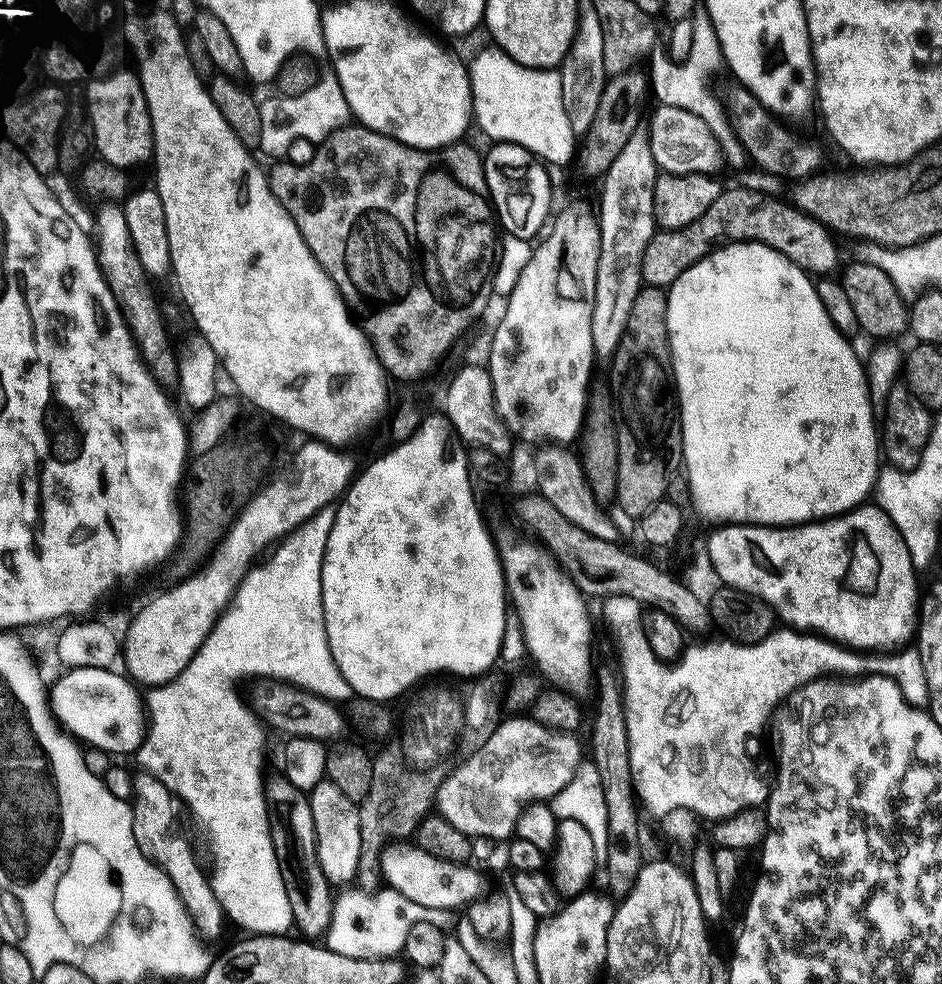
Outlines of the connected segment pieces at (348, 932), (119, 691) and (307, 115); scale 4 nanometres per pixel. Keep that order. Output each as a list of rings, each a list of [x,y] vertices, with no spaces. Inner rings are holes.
[[[391,886],[381,890],[344,890],[332,901],[332,917],[326,933],[326,947],[331,952],[355,960],[374,960],[385,955],[388,944],[403,946],[412,925],[417,923],[418,909],[410,898],[402,898]]]
[[[69,667],[64,673],[50,688],[52,715],[64,731],[85,745],[116,756],[139,753],[146,735],[146,704],[141,689],[127,675],[119,676],[112,668]]]
[[[321,71],[314,86],[306,94],[297,96],[274,94],[269,100],[261,99],[260,105],[260,143],[259,151],[272,158],[284,158],[288,148],[295,140],[323,142],[333,132],[345,127],[350,120],[348,103],[335,71]]]

